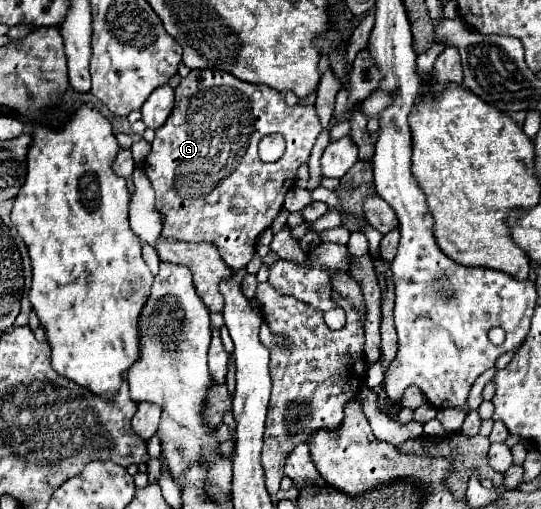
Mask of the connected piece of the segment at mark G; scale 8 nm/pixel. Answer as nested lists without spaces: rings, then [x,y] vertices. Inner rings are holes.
[[[191,70],[189,78],[183,78],[175,88],[175,108],[167,122],[155,130],[155,140],[145,160],[157,210],[165,216],[161,234],[187,242],[211,242],[217,246],[227,268],[245,268],[255,254],[257,236],[271,228],[283,208],[285,194],[295,186],[297,168],[309,160],[319,132],[321,124],[317,122],[313,106],[287,106],[281,92],[269,90],[269,86],[241,82],[223,70]],[[273,132],[285,138],[287,150],[281,160],[267,164],[259,160],[257,144]]]

